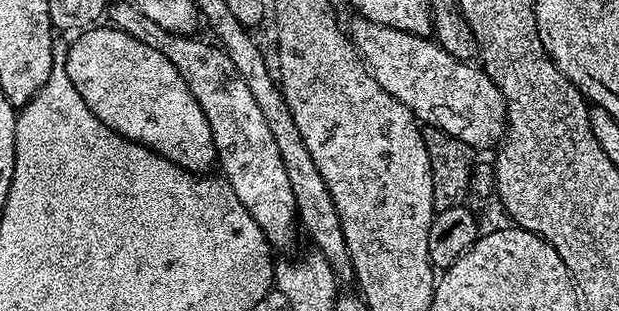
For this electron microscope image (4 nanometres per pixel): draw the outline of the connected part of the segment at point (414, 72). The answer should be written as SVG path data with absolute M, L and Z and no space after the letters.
M386 25L365 28L369 29L362 31L361 41L359 37L361 59L387 95L406 105L418 122L455 135L474 151L500 146L506 130L505 101L482 68L447 55L429 37L395 31Z

